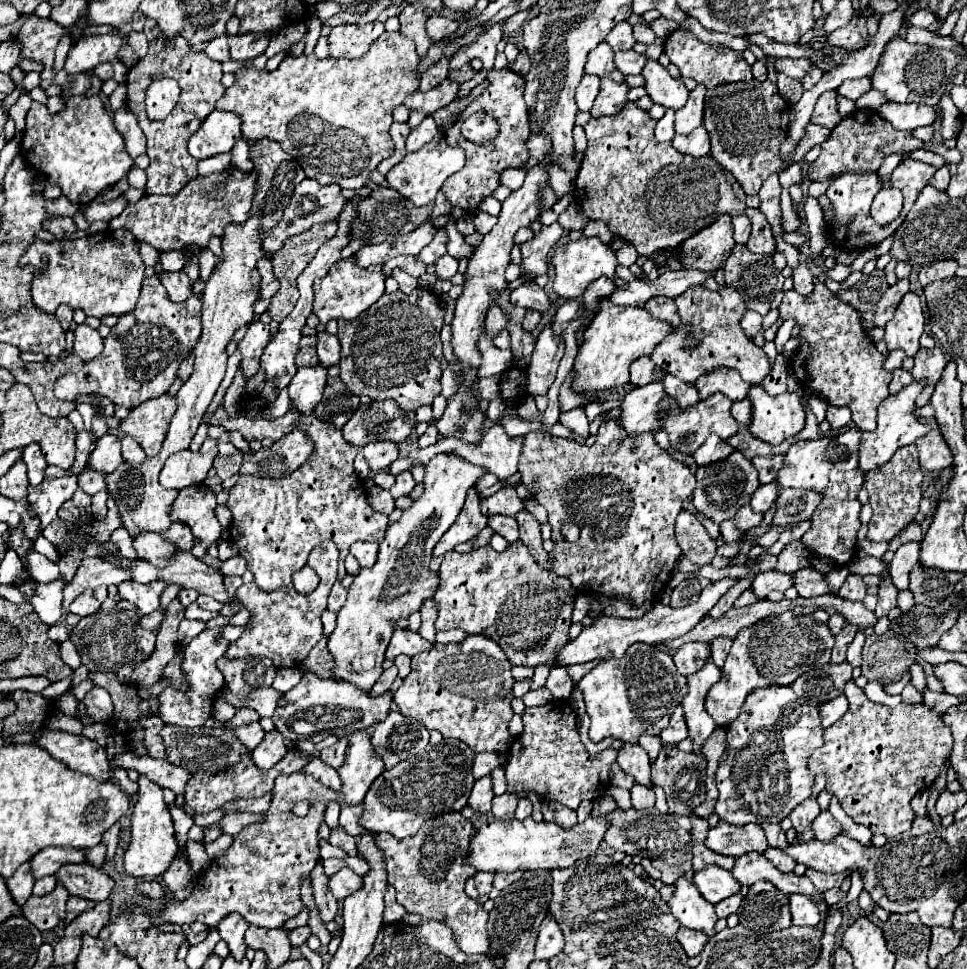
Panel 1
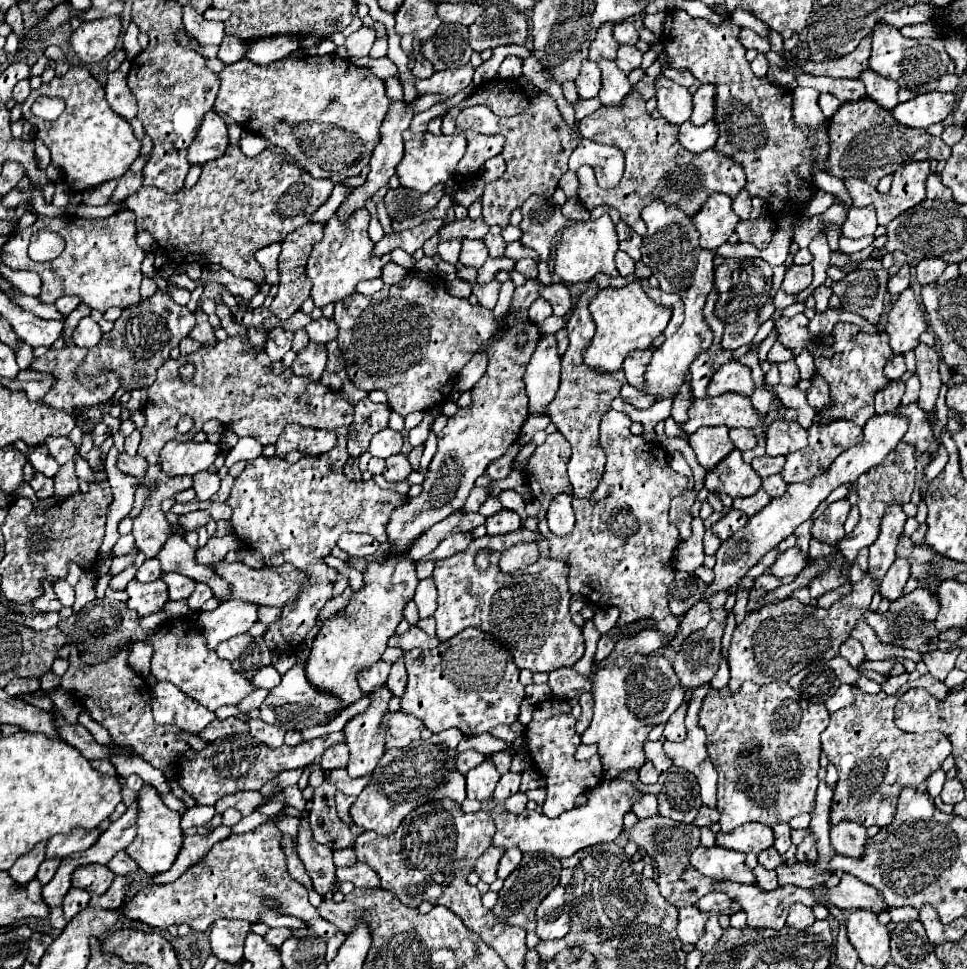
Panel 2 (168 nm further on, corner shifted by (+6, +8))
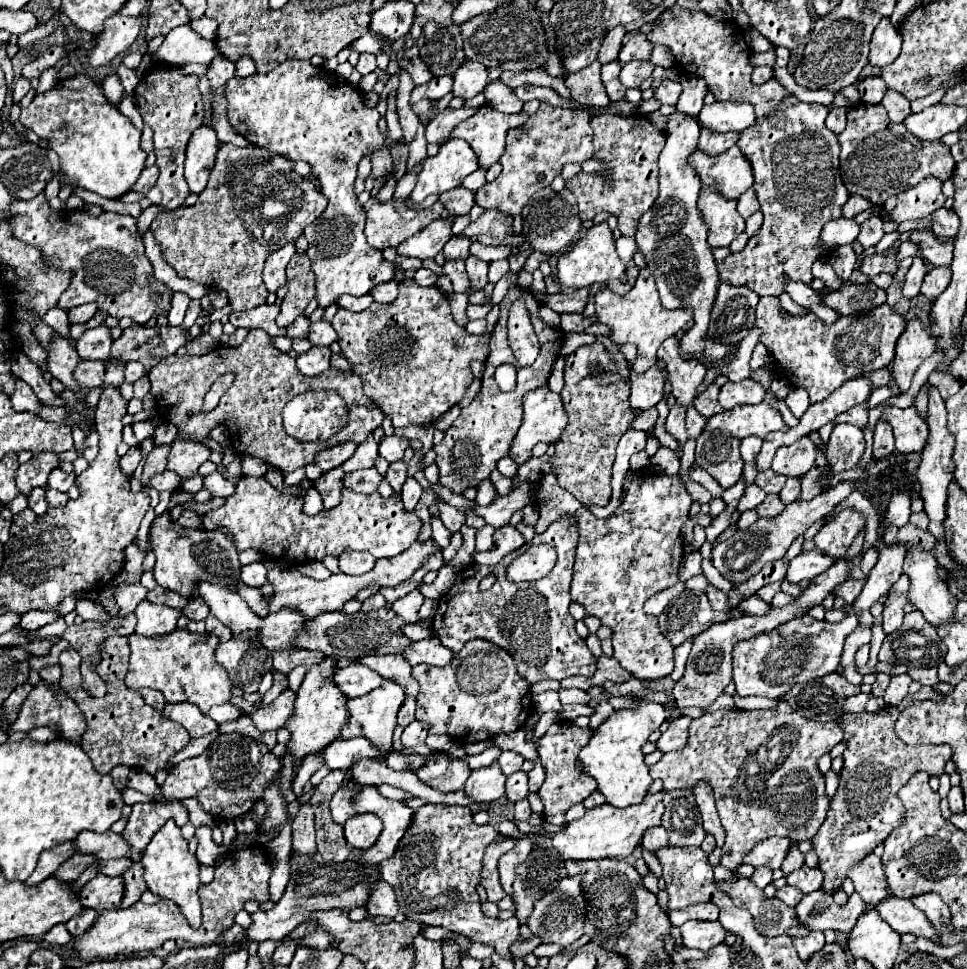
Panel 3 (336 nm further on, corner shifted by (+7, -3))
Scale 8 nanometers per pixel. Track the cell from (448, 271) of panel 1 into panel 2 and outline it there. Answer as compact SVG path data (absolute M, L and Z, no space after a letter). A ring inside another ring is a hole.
M451 239L451 241L441 241L439 243L439 255L447 263L457 263L459 261L459 251L461 251L463 239Z

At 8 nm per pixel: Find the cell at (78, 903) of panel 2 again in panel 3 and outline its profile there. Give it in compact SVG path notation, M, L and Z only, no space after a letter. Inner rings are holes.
M84 908L80 914L76 914L74 918L70 918L70 920L66 922L68 932L74 934L74 936L80 936L82 930L88 930L88 926L92 926L92 922L96 920L96 914L98 914L98 912L92 910L92 908Z

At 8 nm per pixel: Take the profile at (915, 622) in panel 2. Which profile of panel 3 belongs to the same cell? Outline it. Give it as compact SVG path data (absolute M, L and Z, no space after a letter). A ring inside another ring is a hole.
M912 610L904 616L902 630L886 636L880 648L880 662L906 664L912 668L938 666L944 660L946 646L940 642L936 628L926 622L926 618Z

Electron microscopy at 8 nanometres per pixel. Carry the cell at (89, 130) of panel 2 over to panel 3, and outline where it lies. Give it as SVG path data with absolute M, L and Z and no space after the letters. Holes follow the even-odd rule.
M76 74L70 80L58 82L52 90L38 94L30 106L22 108L20 122L30 128L38 138L46 140L48 146L60 156L60 172L76 182L80 188L86 188L90 192L96 192L104 198L120 198L124 192L130 190L130 186L136 182L144 168L146 152L140 148L140 130L132 126L132 122L118 112L118 108L110 106L98 88L98 84L84 74Z

